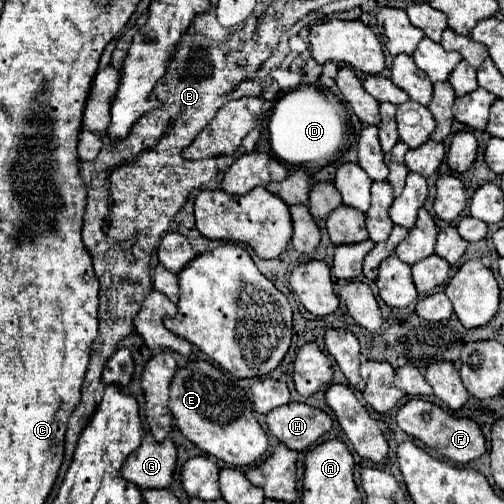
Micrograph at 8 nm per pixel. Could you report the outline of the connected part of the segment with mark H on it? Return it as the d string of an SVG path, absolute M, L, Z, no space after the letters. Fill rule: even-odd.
M289 402L267 414L267 426L287 448L305 450L317 442L319 436L331 430L331 418L307 404Z

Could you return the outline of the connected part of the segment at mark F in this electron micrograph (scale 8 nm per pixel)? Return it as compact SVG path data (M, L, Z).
M409 400L401 406L401 410L397 412L397 424L403 432L407 432L409 436L421 440L423 444L427 444L429 448L437 450L441 456L453 460L455 464L467 464L479 456L485 454L487 444L485 444L485 436L479 428L479 424L471 418L457 418L447 414L443 408L439 408L437 404L431 404L427 400Z

